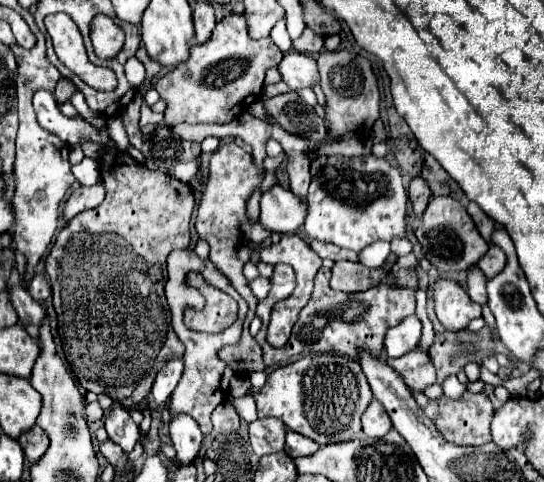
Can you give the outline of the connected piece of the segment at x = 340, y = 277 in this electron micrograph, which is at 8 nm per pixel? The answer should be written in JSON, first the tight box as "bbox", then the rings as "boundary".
{"bbox":[331,261,389,293],"boundary":[[[337,261],[331,269],[331,287],[335,291],[345,293],[357,293],[371,289],[373,285],[379,285],[381,279],[385,279],[385,273],[389,269],[367,269],[361,263],[351,261]]]}

